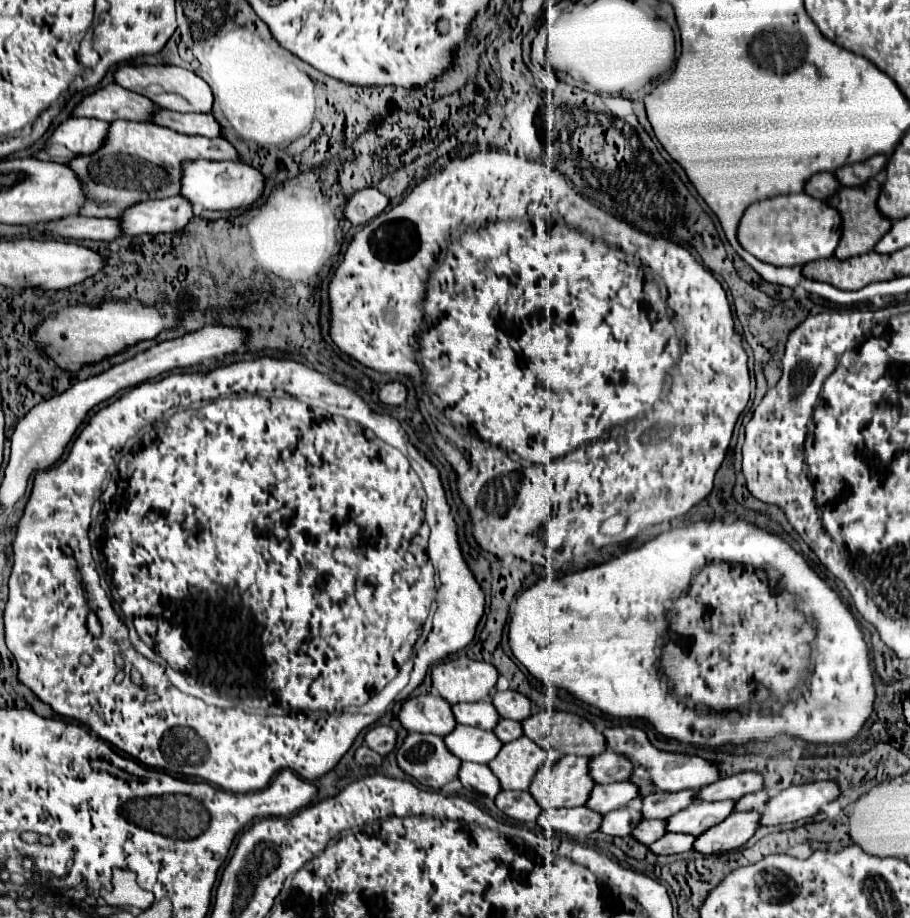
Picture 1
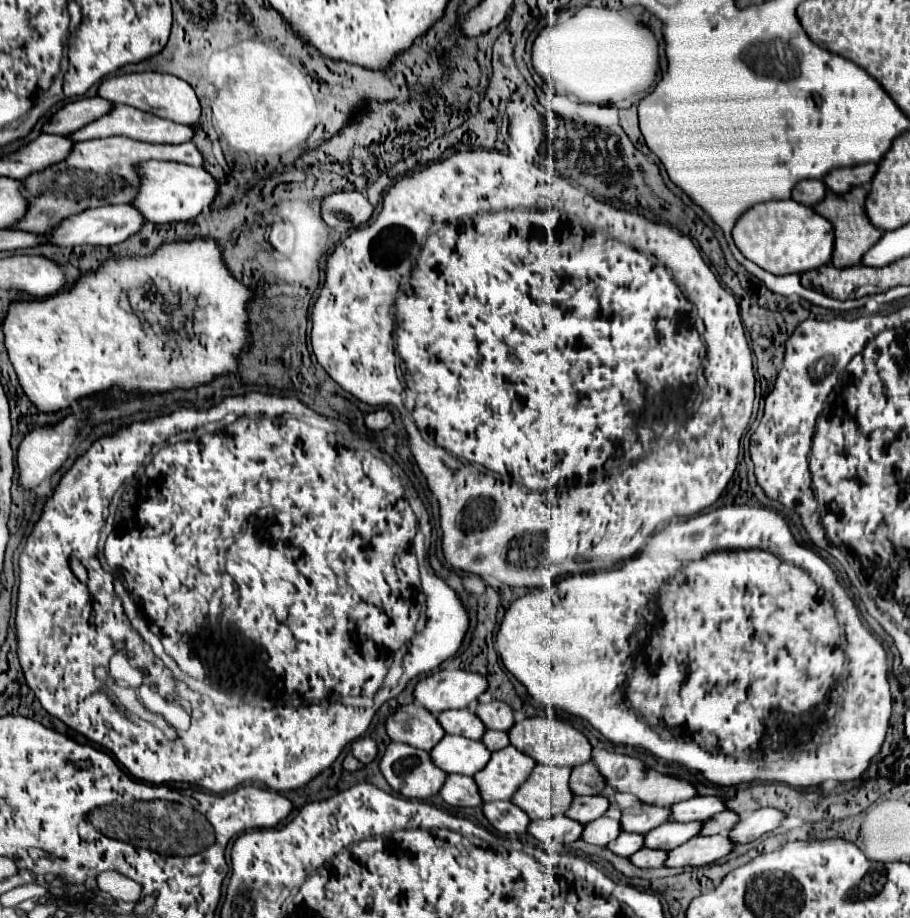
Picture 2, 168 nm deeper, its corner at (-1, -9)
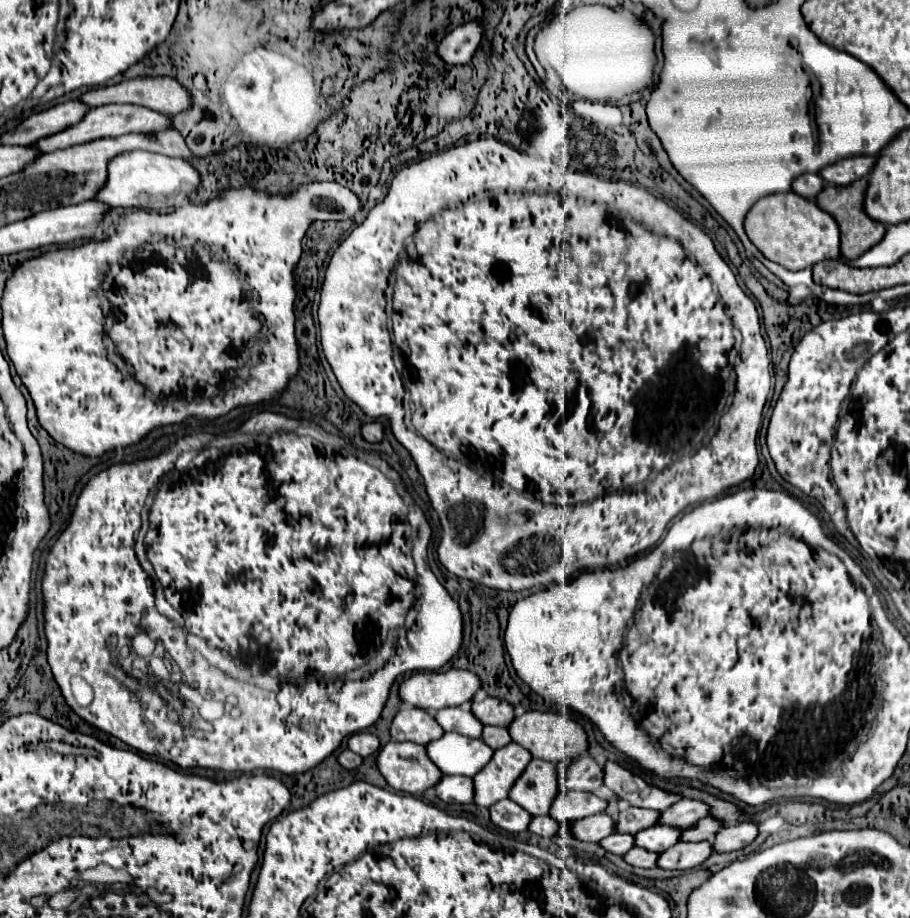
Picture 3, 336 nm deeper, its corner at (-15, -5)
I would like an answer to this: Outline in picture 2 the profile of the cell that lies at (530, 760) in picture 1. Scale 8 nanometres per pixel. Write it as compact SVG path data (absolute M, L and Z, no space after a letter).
M512 745L494 751L488 765L474 775L484 803L512 799L514 791L528 779L534 767L534 759Z

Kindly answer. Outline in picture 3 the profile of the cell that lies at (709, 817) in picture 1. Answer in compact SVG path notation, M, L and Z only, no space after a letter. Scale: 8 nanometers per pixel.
M656 825L656 827L648 827L644 831L638 831L634 837L636 837L636 847L644 847L646 851L652 851L652 853L662 853L668 847L672 847L674 843L678 843L680 833L682 833L682 829Z

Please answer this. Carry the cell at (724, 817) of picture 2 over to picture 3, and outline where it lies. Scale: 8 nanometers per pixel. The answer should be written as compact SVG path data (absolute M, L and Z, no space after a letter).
M704 817L700 819L700 823L684 829L684 835L680 835L680 841L714 841L714 835L720 827L722 825L716 819Z

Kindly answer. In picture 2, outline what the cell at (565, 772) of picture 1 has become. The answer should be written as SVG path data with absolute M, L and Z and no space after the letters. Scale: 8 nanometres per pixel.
M536 765L532 775L526 779L526 783L514 793L512 801L530 815L530 819L548 819L550 815L564 815L566 807L570 807L574 793L570 791L570 767L548 767L548 765Z

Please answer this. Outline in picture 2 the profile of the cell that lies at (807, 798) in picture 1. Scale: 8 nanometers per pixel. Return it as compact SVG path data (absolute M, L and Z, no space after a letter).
M774 807L758 809L750 817L738 821L738 825L730 831L730 839L734 843L752 843L760 835L774 831L784 819L786 819L786 813L780 809L774 809Z

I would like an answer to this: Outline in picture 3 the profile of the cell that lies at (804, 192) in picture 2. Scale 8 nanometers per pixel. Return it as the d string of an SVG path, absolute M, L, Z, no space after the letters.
M804 173L792 183L792 191L796 191L798 195L804 195L806 199L814 199L822 191L822 187L824 187L824 181L816 173Z

